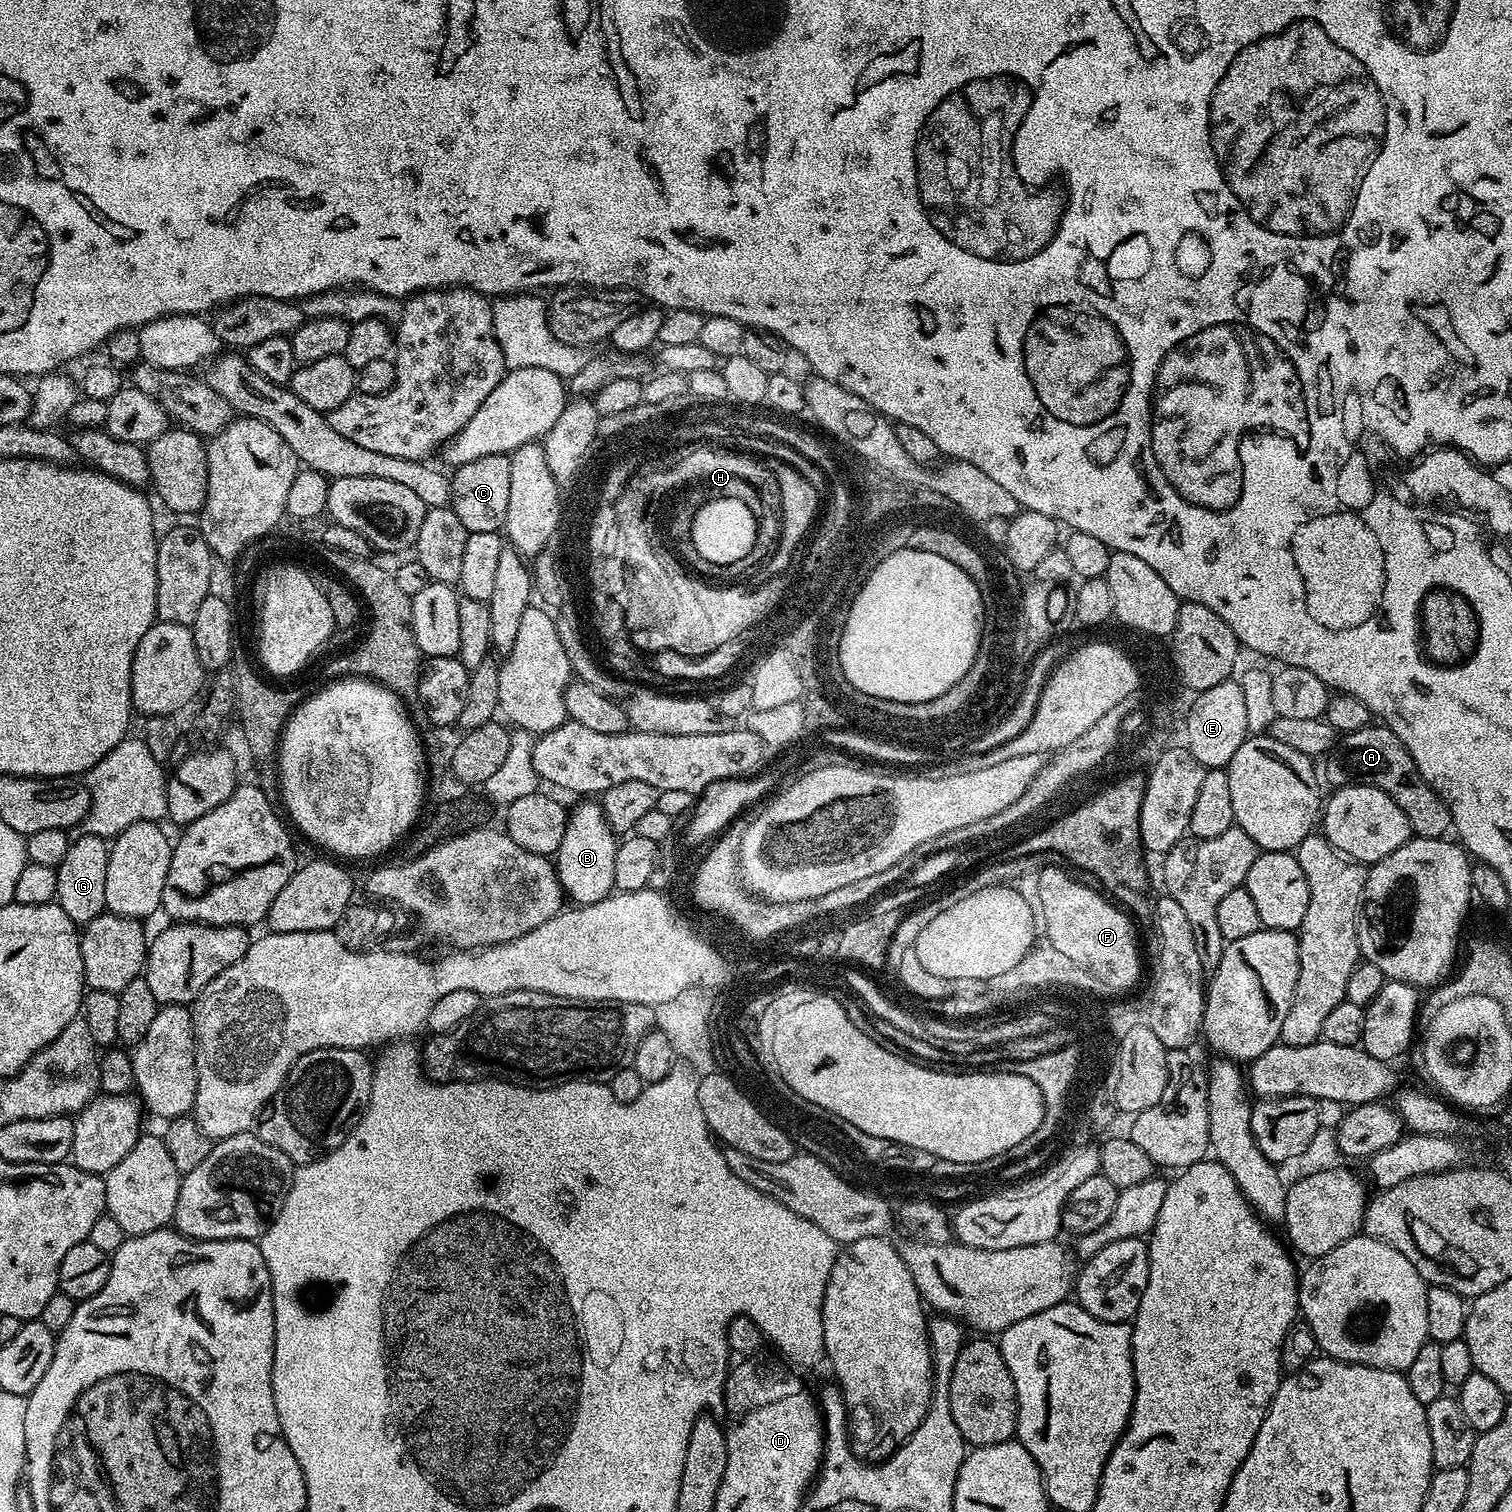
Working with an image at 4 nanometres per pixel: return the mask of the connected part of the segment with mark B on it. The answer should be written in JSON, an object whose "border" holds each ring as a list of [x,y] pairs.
{"border":[[[599,803],[580,804],[568,814],[566,834],[562,834],[562,846],[558,846],[554,857],[556,877],[564,887],[564,895],[573,905],[593,904],[602,902],[602,898],[612,895],[616,883],[614,882],[614,854],[618,843],[617,833],[613,832],[610,822],[606,822],[604,810]]]}

